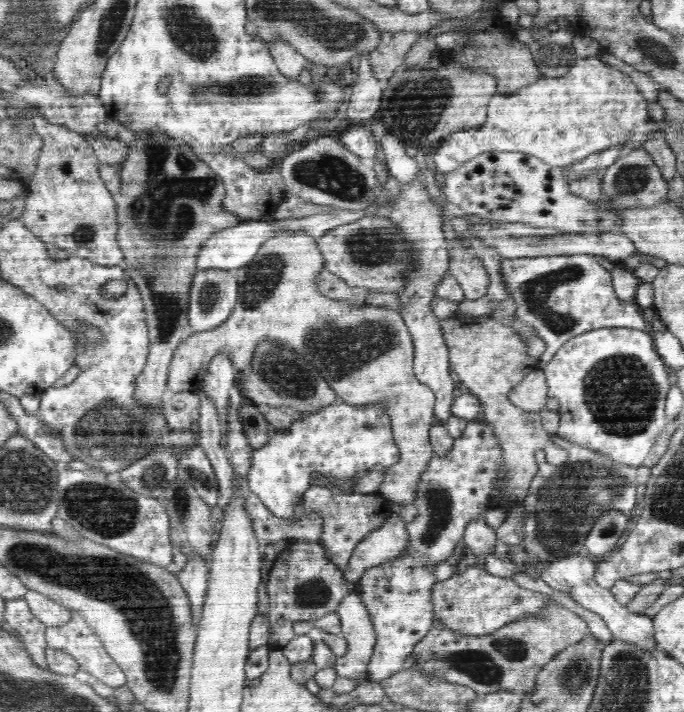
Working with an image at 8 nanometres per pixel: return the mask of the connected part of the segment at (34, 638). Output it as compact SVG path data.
M24 597L5 602L4 620L7 628L16 633L26 646L36 665L49 669L44 649L48 647L45 638L47 627L32 614Z

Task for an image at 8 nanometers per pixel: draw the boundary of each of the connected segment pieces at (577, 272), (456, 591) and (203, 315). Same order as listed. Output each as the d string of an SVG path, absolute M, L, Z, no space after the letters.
M594 255L502 258L501 275L516 303L515 317L532 327L546 343L543 361L552 358L568 339L590 330L624 327L650 331L640 307L616 296L611 271L600 265Z
M472 565L449 580L438 580L432 603L435 606L435 621L444 622L444 627L452 626L452 631L464 630L464 635L486 635L488 630L496 631L506 623L511 623L516 614L528 614L528 610L540 611L540 602L544 602L544 598L550 597L525 590L512 579L493 576L485 569Z
M198 270L189 296L190 334L220 326L236 306L238 289L231 270Z

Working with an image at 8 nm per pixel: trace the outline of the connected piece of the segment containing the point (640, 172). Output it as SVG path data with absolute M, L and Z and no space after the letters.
M634 150L624 152L615 164L606 168L602 178L602 195L608 201L608 207L612 208L654 207L666 200L668 186L668 181L654 163L652 156L647 151Z

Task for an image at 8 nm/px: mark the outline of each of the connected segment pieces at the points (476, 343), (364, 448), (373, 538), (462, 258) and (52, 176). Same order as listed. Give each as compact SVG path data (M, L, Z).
M463 314L463 320L458 324L452 318L440 321L441 334L445 345L449 350L449 359L451 367L461 380L461 387L468 388L469 392L475 394L482 404L482 412L484 412L484 422L489 423L495 429L495 434L502 443L504 459L506 459L506 489L503 490L502 500L503 506L514 506L516 502L524 502L532 479L536 476L538 462L536 462L535 454L539 450L544 450L546 459L554 464L561 465L568 460L569 454L551 441L551 435L544 430L540 413L532 413L520 409L509 399L508 392L512 390L523 378L526 378L528 372L541 366L541 362L534 359L528 354L525 341L512 328L502 322L492 319L492 317L472 316Z
M338 400L316 414L296 416L290 428L278 432L266 446L255 449L246 484L276 517L293 518L294 508L304 498L314 472L347 486L350 480L370 469L387 471L399 458L384 408L353 408Z
M390 513L379 529L368 533L352 551L347 568L342 570L347 582L357 584L366 570L380 566L388 559L396 559L405 550L409 538L405 522L396 513Z
M465 240L452 242L450 248L450 260L448 272L456 277L464 291L464 298L474 300L486 295L490 286L490 278L486 274L486 268L474 252L470 252L466 246L462 246Z
M34 112L30 125L35 134L42 138L43 146L37 156L36 172L26 183L25 207L22 211L24 225L42 242L54 244L67 250L69 255L85 259L98 266L121 266L124 260L123 250L117 241L119 219L115 195L113 195L100 176L100 163L93 147L82 136L71 132L58 123L47 122Z

